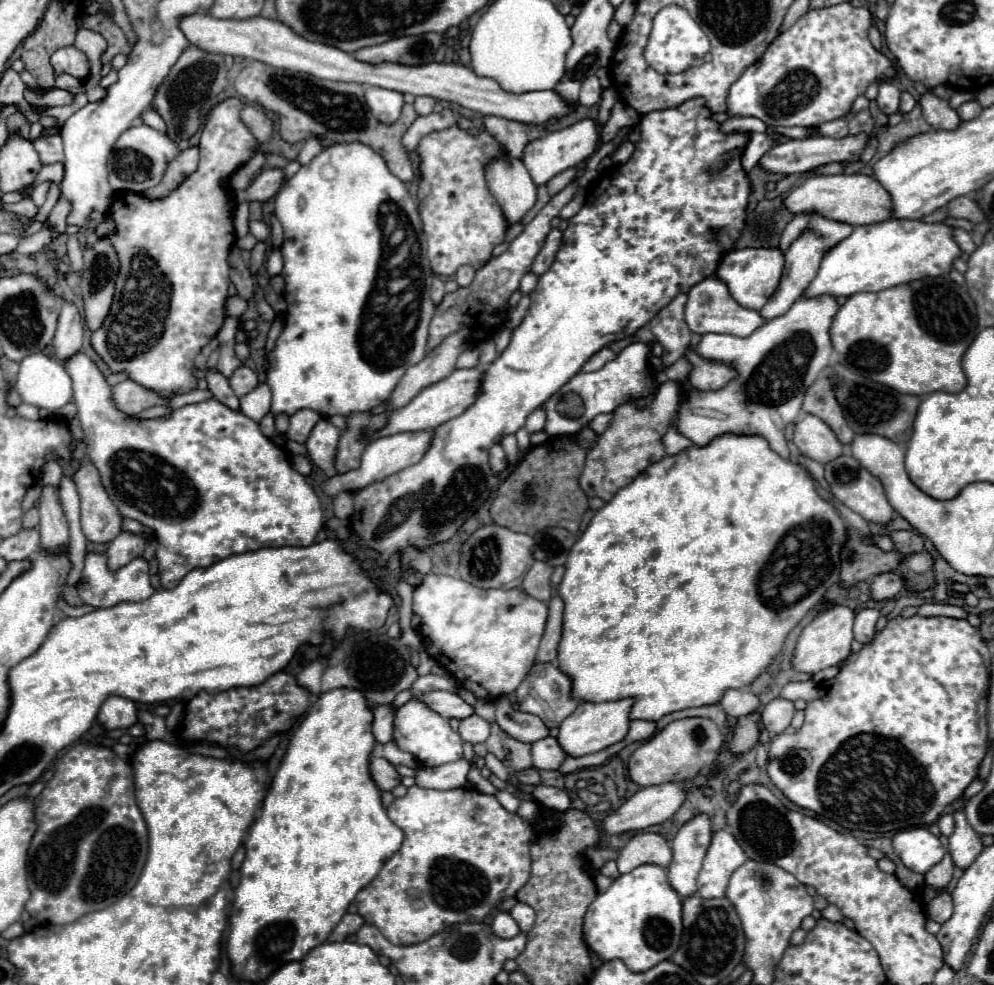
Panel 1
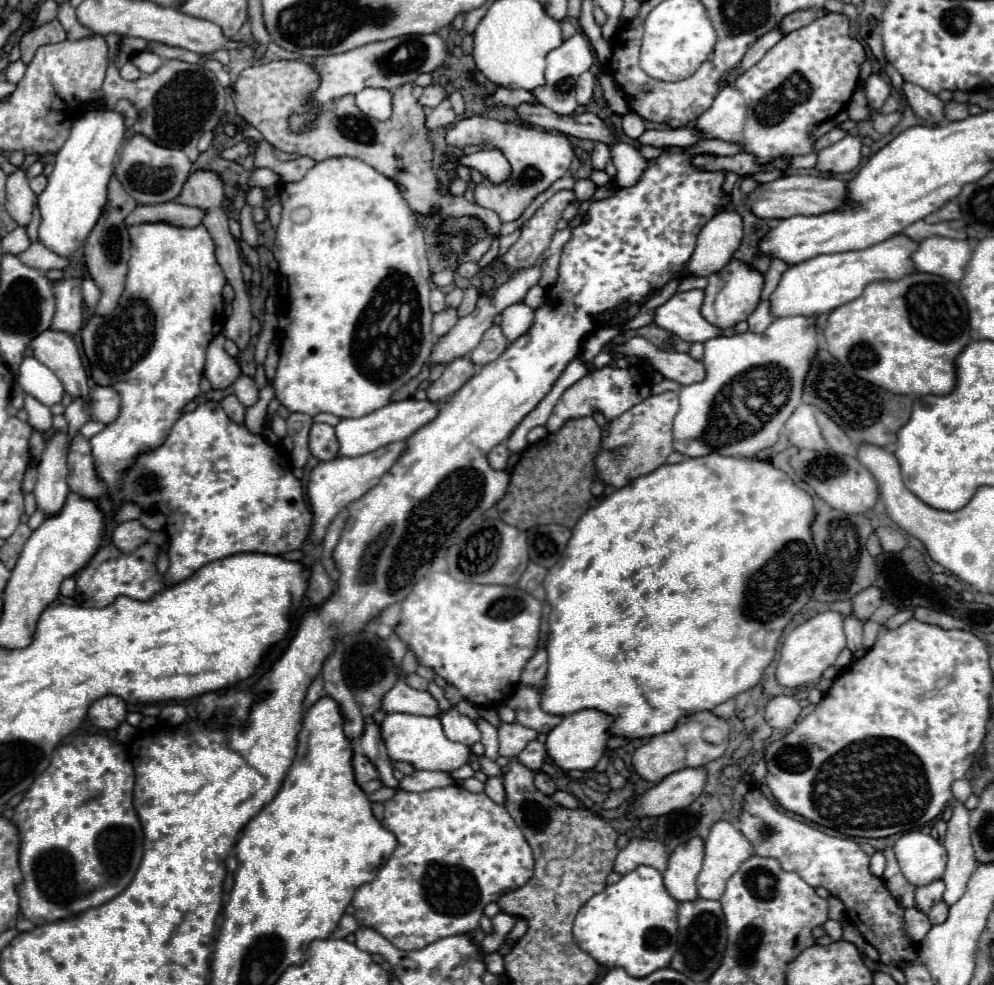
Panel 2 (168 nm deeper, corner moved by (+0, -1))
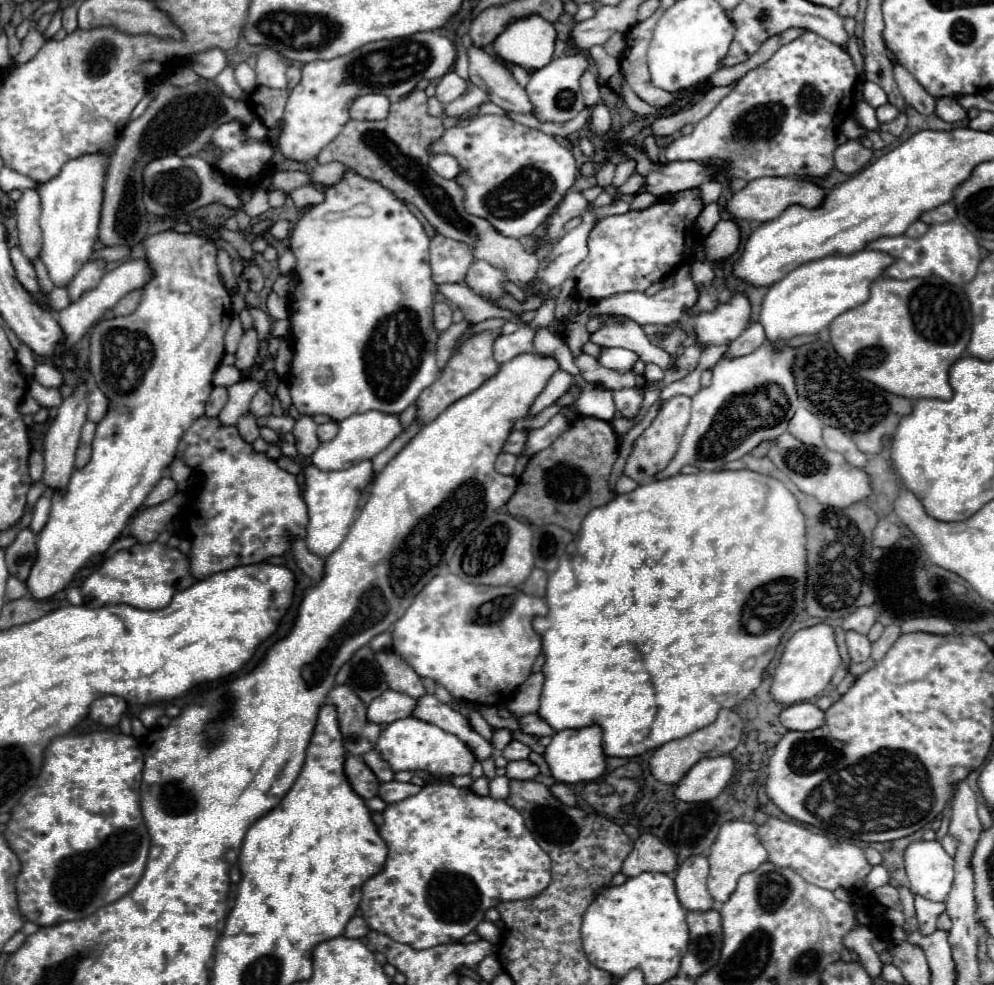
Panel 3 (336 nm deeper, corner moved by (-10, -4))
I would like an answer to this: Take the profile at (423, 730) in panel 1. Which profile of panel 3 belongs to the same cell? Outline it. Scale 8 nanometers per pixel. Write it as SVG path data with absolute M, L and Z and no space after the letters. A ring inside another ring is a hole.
M415 716L391 722L381 732L375 750L381 754L383 760L389 762L393 772L427 770L427 772L439 774L439 776L461 776L461 774L469 774L475 764L473 752L457 736L441 730L435 724L427 724Z

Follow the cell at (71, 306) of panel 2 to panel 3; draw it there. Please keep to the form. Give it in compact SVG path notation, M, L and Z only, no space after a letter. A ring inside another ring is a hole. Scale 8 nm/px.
M103 260L87 262L87 264L77 272L77 276L69 282L69 286L67 286L71 302L79 300L79 296L83 296L83 292L95 288L95 286L99 284L99 280L103 278L103 272L105 272L105 262L103 262Z

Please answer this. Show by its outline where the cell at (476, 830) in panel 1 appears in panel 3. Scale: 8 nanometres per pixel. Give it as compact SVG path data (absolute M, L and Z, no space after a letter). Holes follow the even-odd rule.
M431 782L419 794L389 804L383 816L385 822L379 834L389 846L389 856L383 872L363 884L359 906L371 930L383 932L415 950L459 942L483 922L489 908L505 900L537 896L551 882L551 860L547 852L541 850L525 828L523 816L505 800L477 796L469 788L457 788L451 782Z

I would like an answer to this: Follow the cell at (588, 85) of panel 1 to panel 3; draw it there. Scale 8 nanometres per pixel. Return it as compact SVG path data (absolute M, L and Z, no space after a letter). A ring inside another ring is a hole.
M585 72L581 76L581 90L585 96L585 104L587 106L595 106L599 100L599 84L597 84L597 76L593 72Z

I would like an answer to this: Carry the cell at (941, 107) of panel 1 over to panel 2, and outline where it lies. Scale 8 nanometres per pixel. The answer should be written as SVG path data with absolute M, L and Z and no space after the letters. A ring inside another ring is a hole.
M903 83L903 93L905 93L905 99L909 103L909 107L913 109L913 113L929 123L943 123L945 121L945 115L943 115L943 101L921 89L919 85L913 85L913 83Z

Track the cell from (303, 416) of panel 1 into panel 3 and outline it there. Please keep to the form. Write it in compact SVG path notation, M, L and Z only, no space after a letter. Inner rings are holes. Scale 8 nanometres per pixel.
M301 416L295 422L293 428L293 436L297 438L297 450L301 456L311 456L311 452L315 452L315 448L319 448L319 440L317 440L317 424L311 416Z

